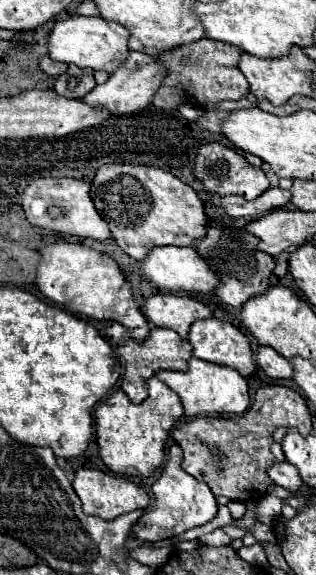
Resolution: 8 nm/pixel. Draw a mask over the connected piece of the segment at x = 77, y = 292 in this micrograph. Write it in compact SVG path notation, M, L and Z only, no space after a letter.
M64 241L42 247L36 267L36 285L44 297L70 313L98 321L118 321L128 329L136 343L142 343L148 337L148 321L134 301L122 271L110 257L94 249Z

